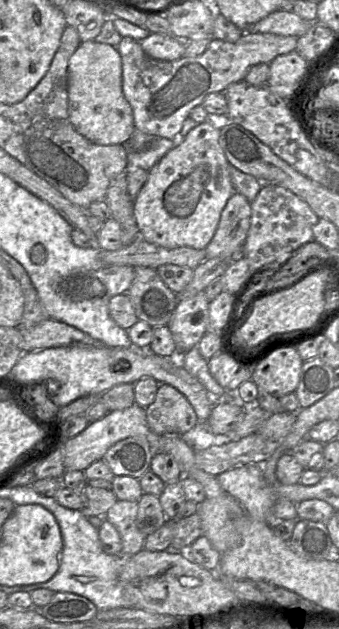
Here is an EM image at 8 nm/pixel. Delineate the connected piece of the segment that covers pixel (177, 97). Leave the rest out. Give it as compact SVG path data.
M244 32L235 42L211 39L206 51L197 57L182 57L175 61L161 61L147 55L139 41L122 37L116 47L122 63L122 91L133 112L135 130L169 140L178 140L179 133L190 111L200 106L204 98L213 92L224 92L232 83L244 80L249 69L259 63L270 64L279 55L294 51L297 36L283 36L272 33Z

